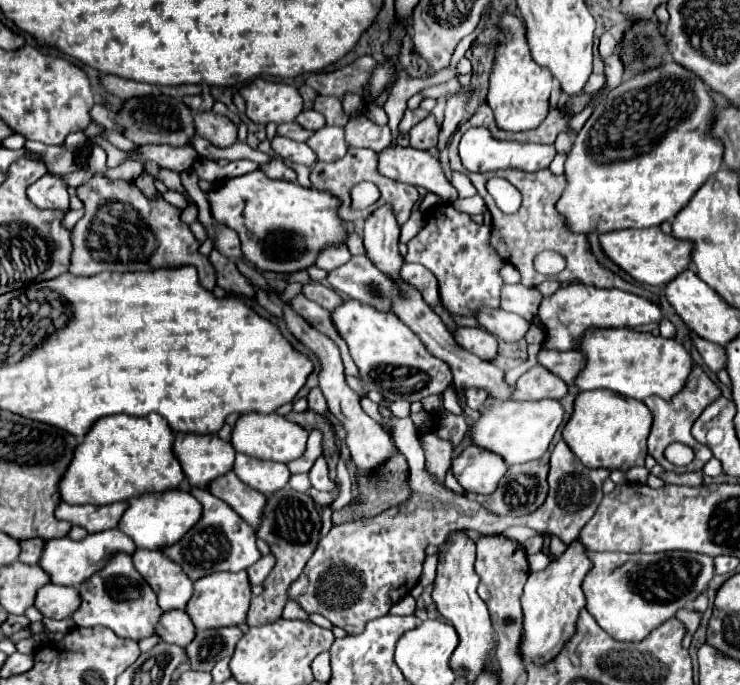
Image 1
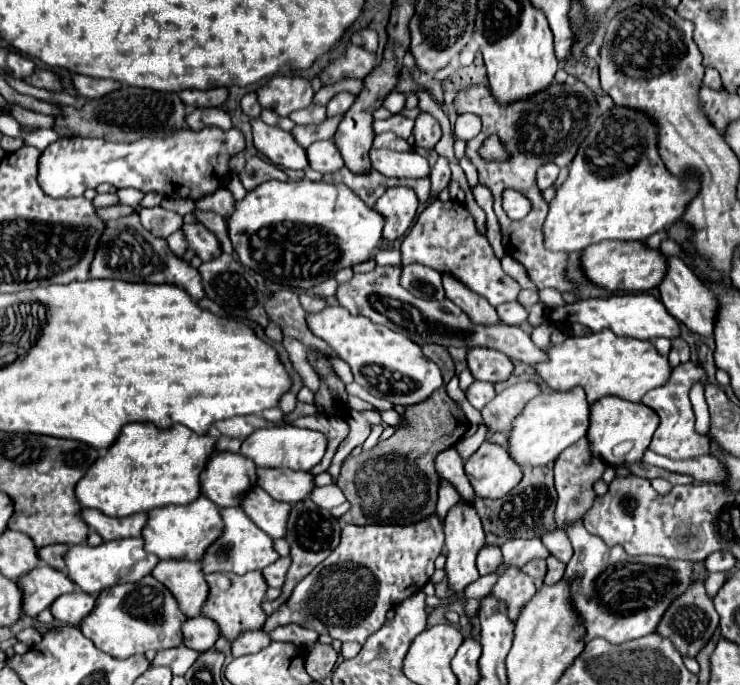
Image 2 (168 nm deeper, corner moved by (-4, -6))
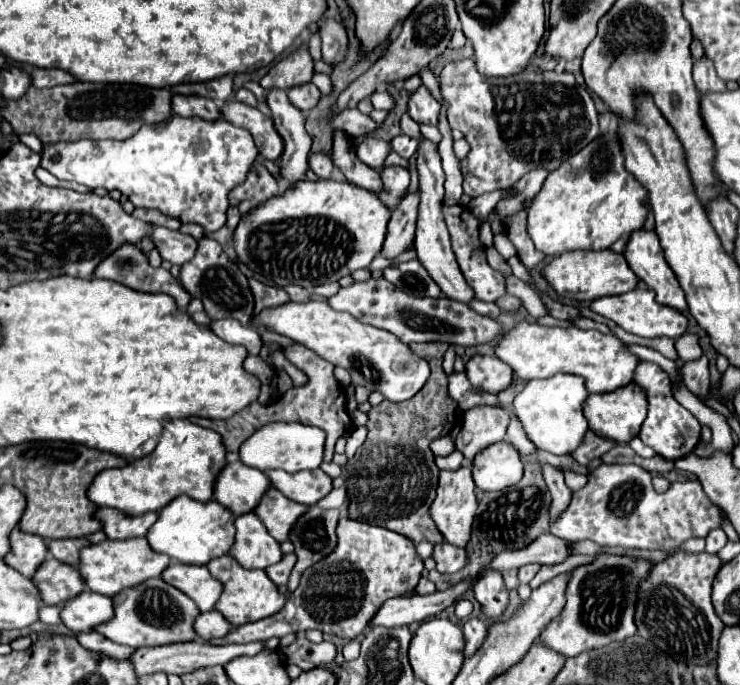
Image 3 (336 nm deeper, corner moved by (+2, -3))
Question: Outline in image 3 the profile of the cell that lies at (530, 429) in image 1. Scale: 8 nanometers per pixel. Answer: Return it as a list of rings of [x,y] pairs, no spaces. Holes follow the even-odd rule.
[[[554,375],[550,379],[542,381],[530,381],[520,395],[514,399],[514,413],[522,421],[526,433],[530,435],[530,441],[536,443],[538,449],[550,451],[556,455],[566,455],[576,451],[584,435],[588,431],[588,421],[582,413],[582,405],[588,397],[584,379],[578,375]]]

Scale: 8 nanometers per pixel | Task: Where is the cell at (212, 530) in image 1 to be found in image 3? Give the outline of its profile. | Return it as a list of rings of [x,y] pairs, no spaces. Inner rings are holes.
[[[254,513],[236,517],[236,543],[230,555],[246,569],[266,569],[282,559],[280,543],[266,531],[262,521]]]

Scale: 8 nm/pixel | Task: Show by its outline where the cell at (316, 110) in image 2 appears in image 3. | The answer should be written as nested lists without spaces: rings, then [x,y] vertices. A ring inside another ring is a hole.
[[[306,83],[306,85],[298,85],[298,87],[290,87],[288,89],[288,99],[302,111],[312,109],[318,99],[320,99],[320,91],[314,83]]]

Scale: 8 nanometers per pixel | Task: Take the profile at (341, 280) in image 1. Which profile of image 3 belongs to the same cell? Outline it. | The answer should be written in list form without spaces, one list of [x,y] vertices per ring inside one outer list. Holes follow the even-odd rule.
[[[368,279],[364,283],[354,283],[350,287],[342,287],[334,297],[328,299],[328,305],[334,311],[346,311],[356,317],[360,323],[384,329],[396,335],[402,343],[426,343],[426,341],[444,341],[450,345],[472,347],[478,343],[486,343],[498,337],[500,325],[484,315],[474,313],[466,303],[452,301],[446,297],[414,297],[394,289],[386,279]]]

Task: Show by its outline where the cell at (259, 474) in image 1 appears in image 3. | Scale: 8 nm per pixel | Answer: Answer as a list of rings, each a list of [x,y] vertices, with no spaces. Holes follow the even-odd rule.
[[[322,469],[318,471],[298,471],[298,475],[288,475],[286,471],[268,471],[272,487],[278,487],[288,499],[298,503],[316,505],[322,497],[332,491],[332,477]]]

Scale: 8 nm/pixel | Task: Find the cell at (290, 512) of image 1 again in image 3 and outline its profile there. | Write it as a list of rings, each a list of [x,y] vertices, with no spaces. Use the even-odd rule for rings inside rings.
[[[314,505],[306,515],[302,515],[302,519],[298,519],[298,523],[294,523],[290,531],[290,541],[296,547],[298,561],[288,581],[290,591],[298,587],[300,577],[308,567],[334,551],[338,519],[340,511],[324,511]]]

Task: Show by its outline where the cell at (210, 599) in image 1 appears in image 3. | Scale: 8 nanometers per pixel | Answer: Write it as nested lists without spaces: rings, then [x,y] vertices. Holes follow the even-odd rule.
[[[232,555],[212,559],[208,563],[208,569],[210,569],[212,575],[216,575],[216,579],[220,579],[224,583],[224,591],[222,591],[218,603],[216,603],[216,609],[236,627],[244,625],[244,623],[250,623],[250,621],[260,621],[264,617],[270,617],[274,613],[278,613],[286,603],[286,597],[270,581],[266,571],[244,569]]]

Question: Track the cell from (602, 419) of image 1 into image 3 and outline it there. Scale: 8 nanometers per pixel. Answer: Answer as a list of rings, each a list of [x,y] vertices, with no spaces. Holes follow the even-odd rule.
[[[628,383],[626,387],[620,387],[618,391],[610,391],[606,395],[590,395],[584,403],[584,415],[590,423],[590,429],[594,429],[602,437],[610,437],[618,443],[628,443],[634,439],[642,427],[642,421],[646,419],[648,401],[642,393],[644,389],[636,383]]]

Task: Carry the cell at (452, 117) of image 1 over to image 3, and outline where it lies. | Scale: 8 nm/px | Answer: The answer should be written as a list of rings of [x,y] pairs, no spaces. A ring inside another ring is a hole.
[[[410,193],[400,201],[400,205],[392,213],[386,243],[382,247],[382,257],[386,259],[390,259],[390,255],[398,257],[400,253],[412,247],[416,229],[416,211],[418,211],[418,193]]]

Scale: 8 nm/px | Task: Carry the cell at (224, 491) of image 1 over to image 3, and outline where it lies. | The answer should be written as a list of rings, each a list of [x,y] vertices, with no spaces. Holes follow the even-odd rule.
[[[270,489],[260,505],[256,507],[256,515],[260,517],[260,521],[266,525],[268,533],[278,539],[280,543],[288,539],[288,533],[292,529],[292,525],[296,523],[298,517],[302,517],[310,507],[308,505],[302,505],[302,503],[296,503],[296,501],[290,501],[288,497],[284,497],[278,489]]]

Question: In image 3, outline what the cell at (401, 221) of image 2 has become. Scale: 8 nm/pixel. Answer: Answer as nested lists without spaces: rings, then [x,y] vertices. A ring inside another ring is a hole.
[[[392,165],[392,167],[384,167],[380,175],[384,181],[384,191],[380,193],[380,199],[390,209],[394,209],[396,203],[400,201],[400,197],[406,195],[406,191],[408,191],[408,183],[410,183],[408,169],[400,167],[400,165]]]

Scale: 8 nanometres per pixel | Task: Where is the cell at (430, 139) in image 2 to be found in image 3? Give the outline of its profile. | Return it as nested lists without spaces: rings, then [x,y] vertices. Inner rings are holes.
[[[420,85],[408,99],[408,113],[416,123],[436,125],[438,111],[440,111],[440,103],[432,97],[432,93],[424,85]]]

